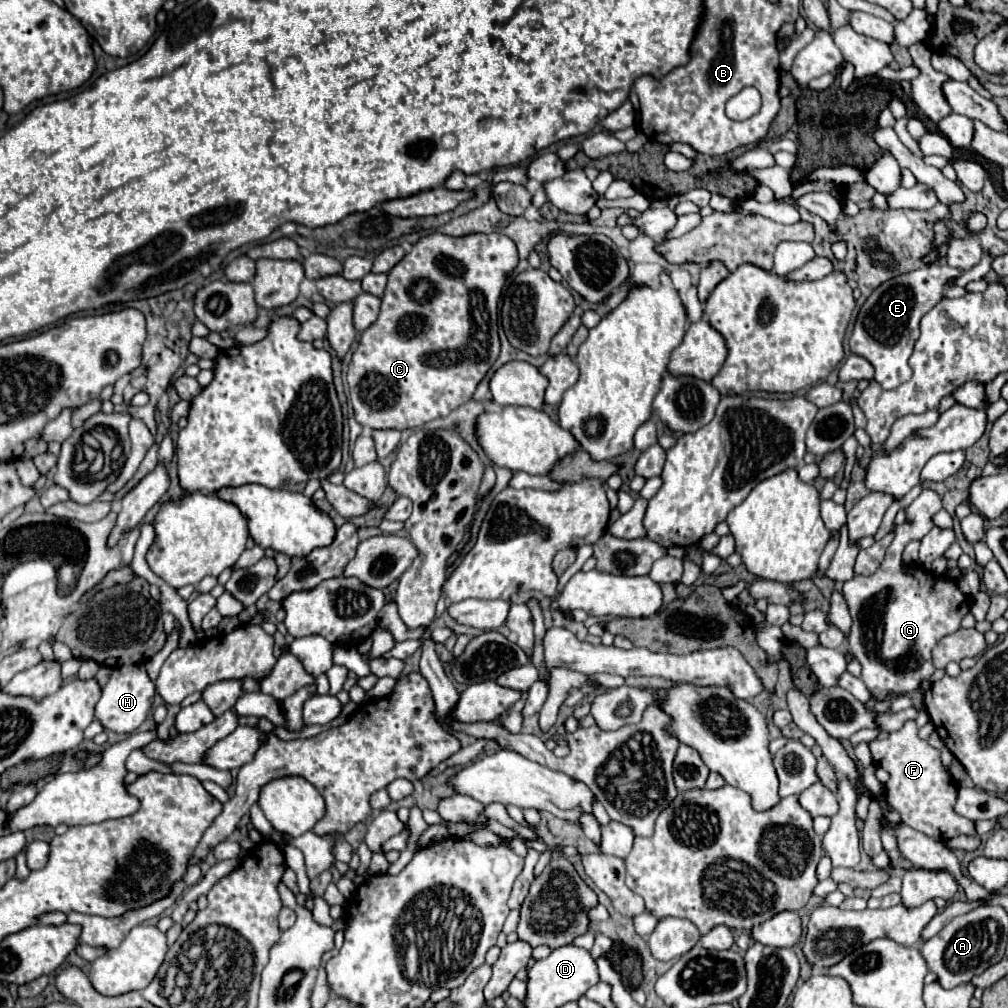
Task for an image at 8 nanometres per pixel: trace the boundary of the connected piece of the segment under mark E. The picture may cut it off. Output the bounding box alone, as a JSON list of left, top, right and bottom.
[850,265,962,389]

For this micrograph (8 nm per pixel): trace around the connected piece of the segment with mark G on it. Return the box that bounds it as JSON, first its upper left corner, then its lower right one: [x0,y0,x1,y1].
[844,489,970,697]

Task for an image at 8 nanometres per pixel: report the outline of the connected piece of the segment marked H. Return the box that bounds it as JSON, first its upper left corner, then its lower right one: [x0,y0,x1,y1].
[96,665,156,733]

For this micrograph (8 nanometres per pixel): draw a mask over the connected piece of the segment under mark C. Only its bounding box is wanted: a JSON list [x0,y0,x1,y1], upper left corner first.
[350,233,518,429]

